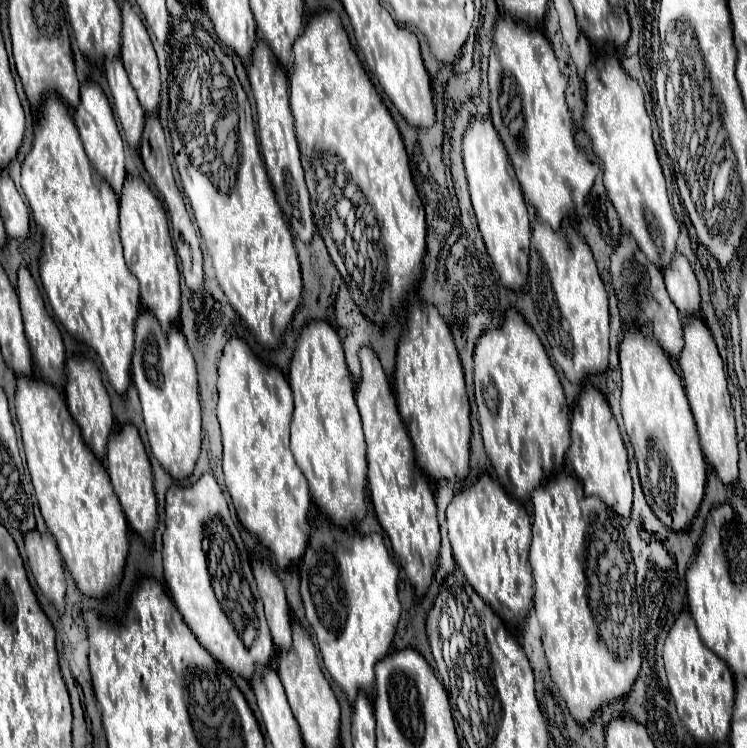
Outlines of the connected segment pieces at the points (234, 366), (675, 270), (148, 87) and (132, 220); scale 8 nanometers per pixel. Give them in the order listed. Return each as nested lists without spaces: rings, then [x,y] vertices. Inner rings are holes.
[[[231,337],[221,353],[221,359],[217,363],[219,371],[219,405],[217,405],[217,417],[221,423],[223,433],[223,473],[225,473],[225,485],[231,493],[237,517],[241,525],[257,535],[265,547],[269,547],[275,555],[275,561],[279,567],[287,567],[295,563],[309,539],[309,485],[303,477],[301,469],[295,463],[291,443],[289,443],[289,423],[291,423],[291,411],[293,411],[293,395],[291,387],[285,379],[285,375],[277,367],[269,367],[259,361],[259,357],[249,349],[249,345],[241,337]]]
[[[675,253],[671,259],[671,265],[663,271],[665,275],[665,285],[669,291],[671,301],[677,305],[681,317],[687,315],[699,315],[701,307],[699,307],[699,285],[697,285],[697,277],[687,261],[685,255]]]
[[[129,1],[121,3],[121,11],[123,11],[123,31],[121,31],[121,61],[127,69],[129,81],[133,85],[133,89],[137,91],[137,97],[145,109],[145,113],[155,113],[159,107],[159,93],[161,93],[161,81],[159,81],[159,67],[157,67],[157,55],[155,49],[151,45],[149,33],[141,21],[141,17],[135,13],[135,9],[131,7]]]
[[[127,177],[125,179],[125,187],[121,191],[119,203],[121,203],[121,241],[123,241],[123,249],[125,249],[127,267],[133,271],[133,275],[141,283],[143,307],[153,311],[157,315],[161,327],[167,331],[169,325],[177,323],[179,309],[181,309],[181,305],[179,305],[181,303],[181,275],[179,275],[177,255],[175,255],[175,247],[173,247],[173,241],[171,241],[171,233],[169,233],[167,211],[165,211],[163,203],[155,197],[155,193],[149,189],[149,185],[141,177]]]

